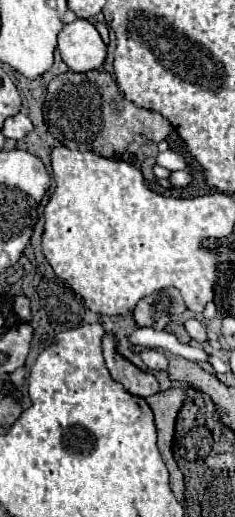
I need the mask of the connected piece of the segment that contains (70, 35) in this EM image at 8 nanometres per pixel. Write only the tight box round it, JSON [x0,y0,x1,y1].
[57,18,107,72]

